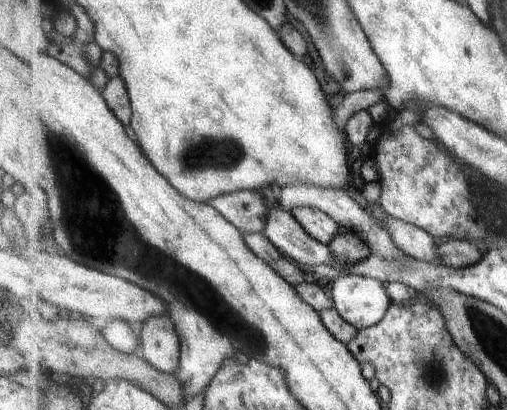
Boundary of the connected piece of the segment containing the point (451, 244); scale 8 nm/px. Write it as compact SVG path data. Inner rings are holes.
M448 240L439 246L441 263L445 266L465 268L484 260L485 254L470 240Z

